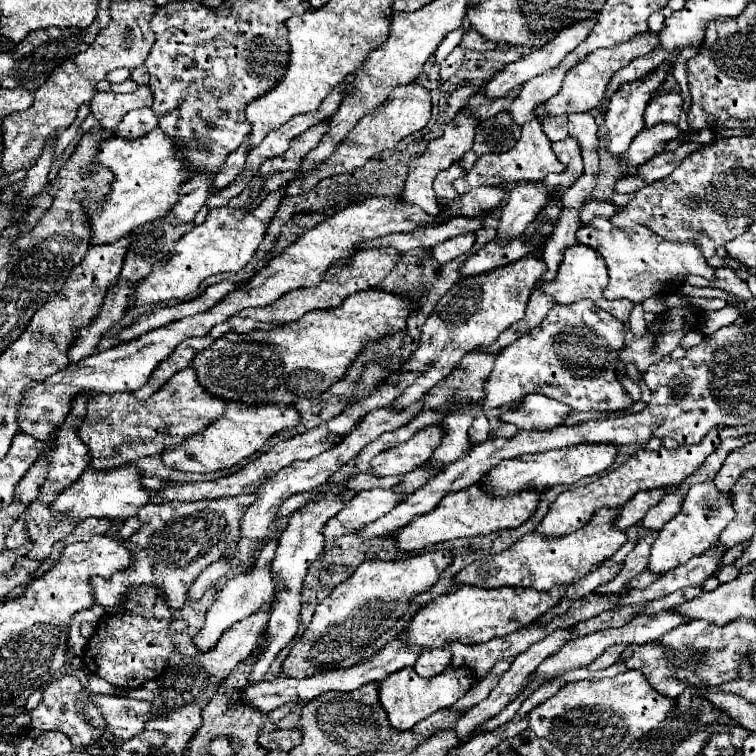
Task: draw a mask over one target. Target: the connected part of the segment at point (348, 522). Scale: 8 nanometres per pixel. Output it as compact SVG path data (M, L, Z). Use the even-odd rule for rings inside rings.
M383 488L361 490L347 502L347 506L337 516L333 516L323 526L323 536L339 538L343 534L353 534L359 528L359 524L369 524L377 520L399 502L401 496L393 494L391 490L383 490Z

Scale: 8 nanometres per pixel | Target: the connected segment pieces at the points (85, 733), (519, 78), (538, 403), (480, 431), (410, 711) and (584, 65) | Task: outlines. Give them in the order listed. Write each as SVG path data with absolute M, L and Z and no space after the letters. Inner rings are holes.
M61 676L57 680L53 680L45 692L43 698L39 702L39 706L31 712L31 736L39 736L45 730L57 730L63 732L71 738L73 746L89 746L93 742L99 740L99 736L103 734L101 730L97 730L95 726L101 724L101 716L97 716L97 708L93 708L93 704L85 706L85 712L81 716L81 712L77 712L75 702L77 700L85 700L85 696L89 696L89 692L83 688L83 684L77 680L77 676Z
M589 20L589 24L581 22L581 24L577 24L577 26L573 24L573 28L563 28L549 44L545 44L545 48L539 48L537 52L531 52L529 56L525 56L525 58L521 58L521 60L517 60L517 62L507 64L501 72L497 72L495 78L489 80L487 86L481 90L481 94L485 94L489 100L497 100L497 98L507 96L513 88L525 84L527 80L531 80L531 78L535 78L535 76L539 76L539 74L543 74L543 72L553 70L581 40L585 40L585 36L589 36L589 28L593 28L593 20Z
M533 394L527 396L517 408L511 408L499 416L501 422L511 422L519 430L545 430L563 424L563 418L571 412L565 404L549 400L547 396Z
M481 412L481 416L477 416L475 424L469 428L469 440L471 444L483 444L487 438L489 438L489 420Z
M403 668L393 674L389 674L379 684L379 702L387 712L389 724L397 730L409 730L417 722L425 720L433 712L441 708L449 708L449 704L455 704L469 688L473 686L473 674L465 670L445 670L431 678L421 678L413 668Z
M645 32L641 36L635 36L633 40L625 42L625 44L617 44L613 48L605 48L605 50L597 50L591 52L589 56L585 56L585 60L581 60L575 68L569 70L569 76L565 78L565 84L561 88L561 92L557 96L553 96L551 100L547 100L545 104L539 104L535 114L537 118L547 118L547 116L559 116L559 114L579 114L579 112L591 112L593 108L597 108L597 104L601 102L601 96L605 96L605 88L611 80L611 76L619 70L625 68L633 58L641 56L641 54L649 54L653 48L657 46L657 34Z

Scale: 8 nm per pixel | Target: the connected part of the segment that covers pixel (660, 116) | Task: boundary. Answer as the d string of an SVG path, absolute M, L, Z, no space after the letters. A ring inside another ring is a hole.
M679 92L657 96L657 100L651 100L645 110L645 128L653 128L657 124L677 124L679 114L681 114Z

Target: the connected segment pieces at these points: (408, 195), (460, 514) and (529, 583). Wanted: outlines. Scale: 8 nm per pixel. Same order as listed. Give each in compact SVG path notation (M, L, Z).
M457 114L455 120L451 124L447 124L443 136L437 138L437 140L431 140L427 150L421 156L417 156L409 162L409 174L407 174L407 180L405 180L405 186L403 186L403 196L401 196L405 204L421 206L429 216L435 218L435 212L439 212L439 208L437 208L437 200L433 196L433 180L441 170L449 168L457 158L461 158L463 154L469 152L469 148L473 146L475 126L477 124L473 124L473 120L465 120L465 116Z
M473 484L467 490L445 496L433 512L417 516L411 524L397 530L395 546L399 552L415 552L415 550L423 550L423 548L429 548L433 544L447 542L447 540L491 534L503 528L517 528L535 512L539 496L541 492L537 490L525 490L519 496L487 496L485 492L481 492L481 488Z
M617 508L595 512L585 524L585 528L579 528L577 532L561 538L543 538L537 532L531 532L517 540L509 550L485 556L467 568L463 572L457 572L453 576L455 584L471 584L479 588L501 588L501 586L513 586L513 588L535 588L539 592L549 592L555 586L571 586L579 582L589 572L597 570L607 558L611 558L625 542L627 534L617 532L611 528L613 516L617 516Z

